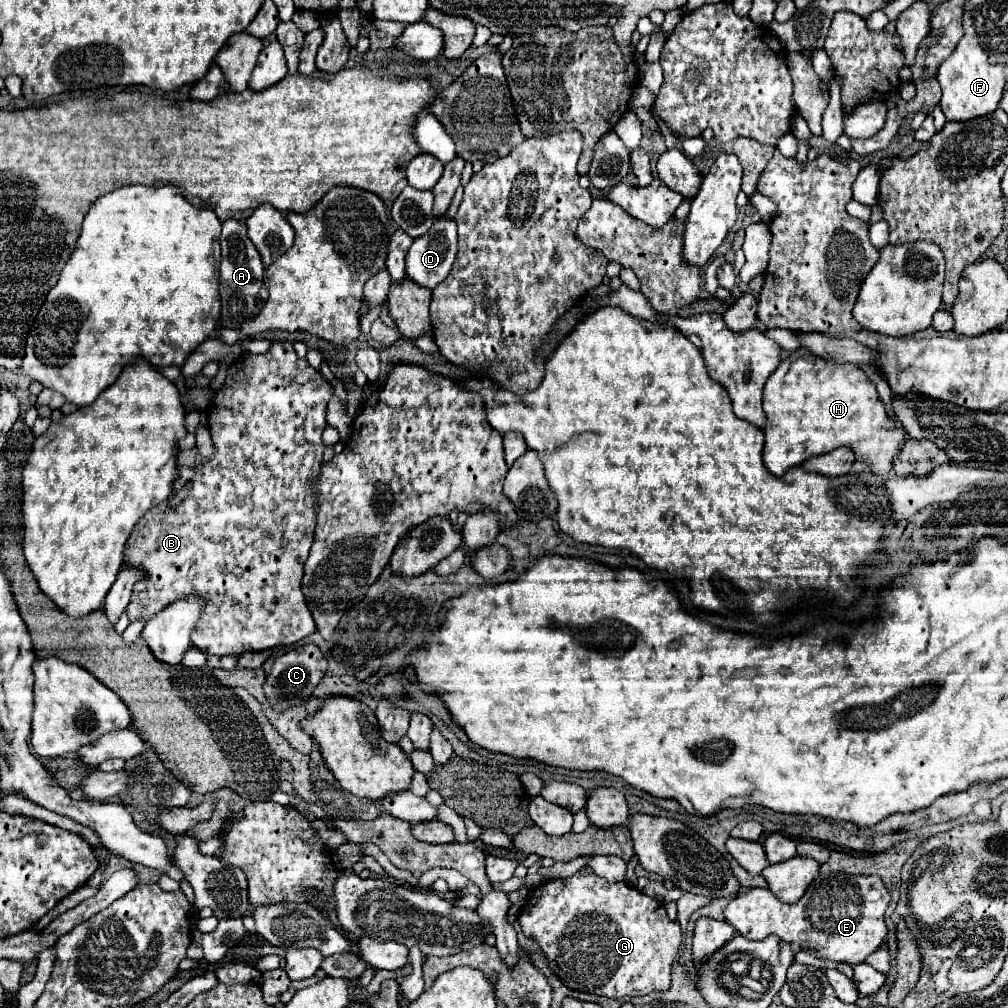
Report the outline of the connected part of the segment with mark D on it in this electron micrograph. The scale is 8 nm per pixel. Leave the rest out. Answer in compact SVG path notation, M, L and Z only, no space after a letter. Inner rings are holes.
M447 215L435 217L433 227L423 237L415 239L407 253L407 277L423 287L433 289L449 275L455 257L457 257L457 225Z

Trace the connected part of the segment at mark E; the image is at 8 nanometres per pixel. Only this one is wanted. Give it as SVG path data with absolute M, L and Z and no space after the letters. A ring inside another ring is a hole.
M819 875L805 895L793 903L781 903L769 889L747 889L739 893L725 905L725 921L735 927L735 931L751 941L761 941L767 935L777 935L779 939L797 945L801 949L815 951L817 955L837 961L857 965L863 963L869 953L883 945L887 935L887 925L883 921L885 909L891 901L881 877L877 875Z

